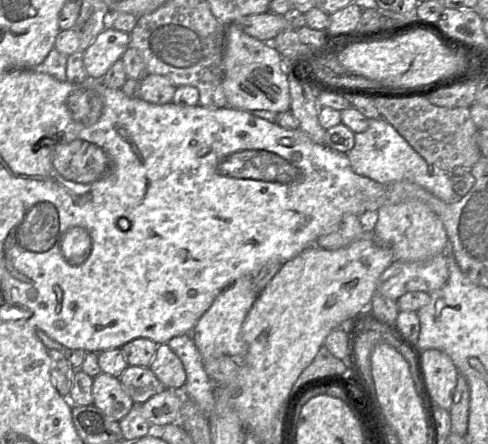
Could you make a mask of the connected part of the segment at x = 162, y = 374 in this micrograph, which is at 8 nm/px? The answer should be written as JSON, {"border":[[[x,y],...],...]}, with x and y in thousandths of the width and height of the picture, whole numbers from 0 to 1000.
{"border":[[[342,773],[324,775],[307,829],[340,876],[375,878],[383,858],[381,833]]]}

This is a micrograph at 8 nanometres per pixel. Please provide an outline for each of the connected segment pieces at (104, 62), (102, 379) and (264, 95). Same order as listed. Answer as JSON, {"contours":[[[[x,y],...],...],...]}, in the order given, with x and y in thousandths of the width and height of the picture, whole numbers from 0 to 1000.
{"contours":[[[[219,59],[170,117],[180,178],[207,180],[223,153],[246,135],[264,106],[266,79]]],[[[211,838],[191,851],[191,910],[242,950],[277,912],[244,851]]],[[[469,54],[461,63],[457,200],[467,239],[500,250],[547,248],[566,257],[594,248],[596,218],[582,135],[551,95],[533,92]]]]}

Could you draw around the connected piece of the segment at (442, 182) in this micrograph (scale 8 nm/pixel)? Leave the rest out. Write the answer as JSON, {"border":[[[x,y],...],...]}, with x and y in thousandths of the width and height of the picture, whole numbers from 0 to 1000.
{"border":[[[785,266],[756,268],[754,288],[746,297],[727,300],[725,329],[709,347],[727,390],[775,412],[797,417],[832,405],[867,421],[914,457],[928,457],[943,448],[928,426],[924,394],[881,372]]]}

